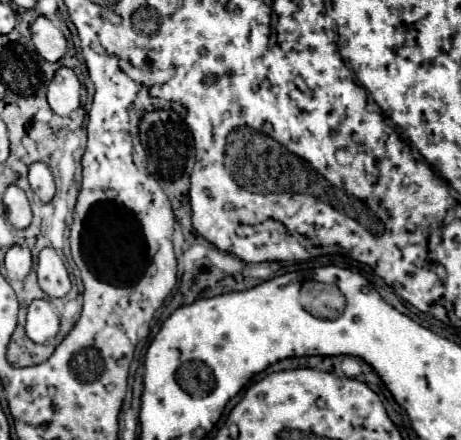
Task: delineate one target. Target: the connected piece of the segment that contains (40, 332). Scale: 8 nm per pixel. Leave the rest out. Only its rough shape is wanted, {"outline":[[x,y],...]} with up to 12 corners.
{"outline":[[49,300],[27,308],[27,336],[43,344],[59,332],[59,314]]}

